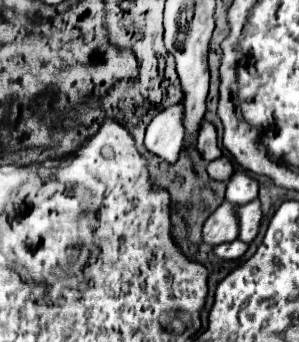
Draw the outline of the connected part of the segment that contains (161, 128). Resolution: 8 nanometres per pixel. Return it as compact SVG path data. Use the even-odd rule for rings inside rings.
M178 102L158 112L146 128L144 146L158 158L174 164L184 144L184 104Z

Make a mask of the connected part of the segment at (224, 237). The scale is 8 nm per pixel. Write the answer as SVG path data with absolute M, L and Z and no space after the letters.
M224 200L220 204L220 208L216 208L204 228L202 228L202 234L204 234L204 242L216 246L216 244L222 244L222 242L232 242L238 238L238 216L236 216L236 204Z

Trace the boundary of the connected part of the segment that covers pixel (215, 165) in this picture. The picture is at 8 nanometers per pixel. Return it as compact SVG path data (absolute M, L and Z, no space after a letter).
M220 156L220 158L212 160L212 162L208 164L208 168L206 168L206 170L208 170L210 178L226 182L226 180L232 176L232 172L234 172L234 166L232 166L232 162L230 162L226 156Z

